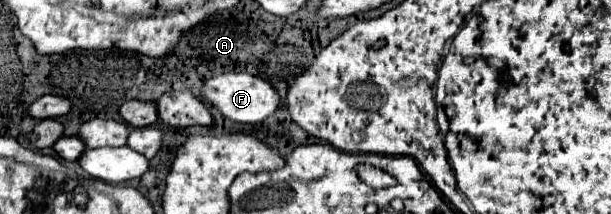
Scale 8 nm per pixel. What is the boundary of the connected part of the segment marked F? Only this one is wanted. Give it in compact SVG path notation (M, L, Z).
M229 72L229 74L219 74L209 78L207 82L203 82L201 98L203 102L217 108L225 118L241 124L255 124L265 120L277 110L277 104L279 104L277 90L267 80L259 76L251 76L247 72Z

